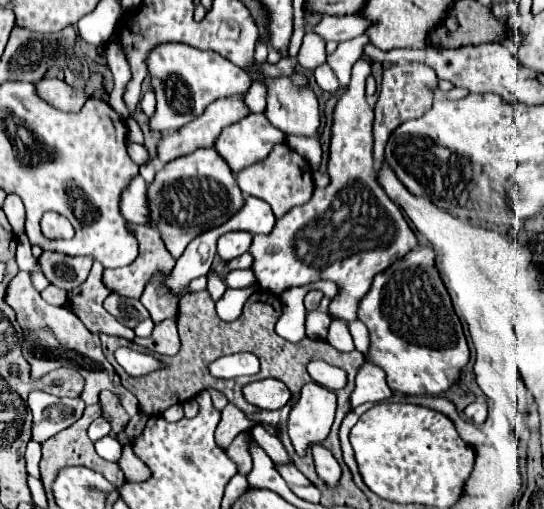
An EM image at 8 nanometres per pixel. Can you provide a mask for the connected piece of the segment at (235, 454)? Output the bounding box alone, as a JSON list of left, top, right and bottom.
[226,433,252,475]

